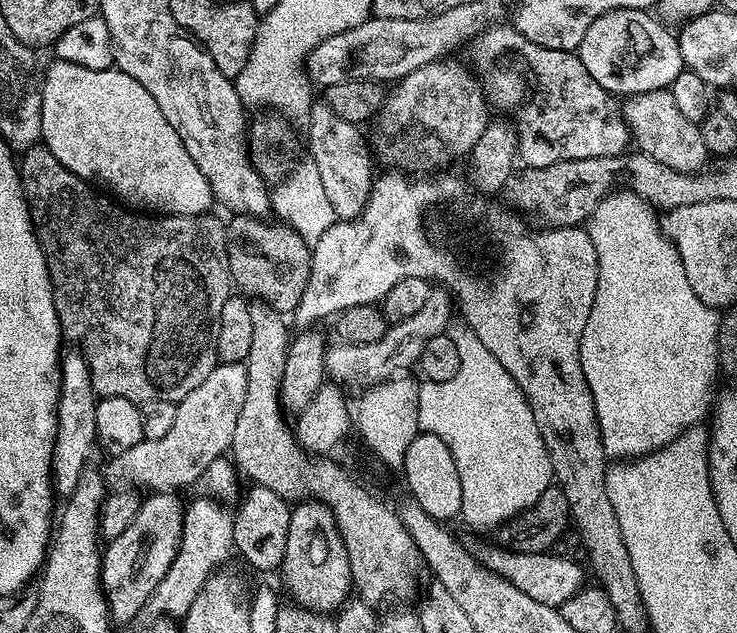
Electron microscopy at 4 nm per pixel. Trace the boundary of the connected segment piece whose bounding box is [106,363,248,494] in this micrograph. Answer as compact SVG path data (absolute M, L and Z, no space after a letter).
M217 363L216 369L206 374L206 382L194 386L194 390L176 404L174 426L170 426L166 438L143 440L131 450L111 457L107 461L107 479L121 489L149 488L146 490L152 494L181 490L199 481L210 464L231 449L247 385L248 369L244 364Z

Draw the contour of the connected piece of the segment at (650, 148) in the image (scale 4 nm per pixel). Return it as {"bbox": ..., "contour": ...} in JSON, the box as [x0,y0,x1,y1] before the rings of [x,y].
{"bbox":[622,90,710,174],"contour":[[[650,90],[646,94],[629,96],[623,101],[622,111],[624,121],[629,126],[631,139],[634,141],[641,153],[654,162],[662,162],[662,166],[670,166],[670,170],[679,172],[691,172],[699,174],[705,171],[706,162],[710,157],[706,145],[702,142],[702,134],[699,127],[690,118],[685,118],[679,112],[678,106],[674,103],[674,94],[671,90]]]}

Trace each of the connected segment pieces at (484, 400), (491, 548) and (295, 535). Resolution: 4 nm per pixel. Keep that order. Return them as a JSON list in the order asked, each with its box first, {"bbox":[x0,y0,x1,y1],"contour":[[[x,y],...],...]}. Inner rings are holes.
[{"bbox":[418,320,553,530],"contour":[[[452,320],[446,335],[457,347],[458,370],[448,380],[419,385],[418,422],[425,433],[437,435],[454,458],[461,483],[462,520],[472,528],[496,530],[553,487],[552,463],[528,400],[498,358],[461,320]]]},{"bbox":[474,543,585,609],"contour":[[[495,543],[480,544],[474,548],[477,563],[486,570],[493,572],[510,582],[510,586],[516,586],[522,590],[522,594],[534,598],[534,602],[542,602],[546,606],[559,609],[561,604],[585,587],[585,569],[567,560],[564,556],[555,556],[555,551],[546,552],[511,552],[508,548],[502,548]]]},{"bbox":[282,500,353,614],"contour":[[[318,500],[297,503],[290,514],[290,530],[286,534],[286,554],[282,565],[284,588],[289,592],[291,603],[301,608],[311,608],[321,614],[332,614],[344,607],[353,591],[350,574],[350,558],[346,558],[346,542],[334,522],[332,510]]]}]

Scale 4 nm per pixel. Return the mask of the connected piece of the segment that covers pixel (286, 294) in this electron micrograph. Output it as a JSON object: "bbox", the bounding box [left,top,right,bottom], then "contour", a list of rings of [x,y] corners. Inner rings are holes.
{"bbox":[226,215,310,314],"contour":[[[233,215],[231,219],[227,221],[226,231],[228,269],[233,285],[245,297],[255,298],[285,314],[295,313],[298,302],[302,302],[302,290],[306,290],[306,282],[310,278],[310,245],[297,229],[283,222],[259,216]]]}

